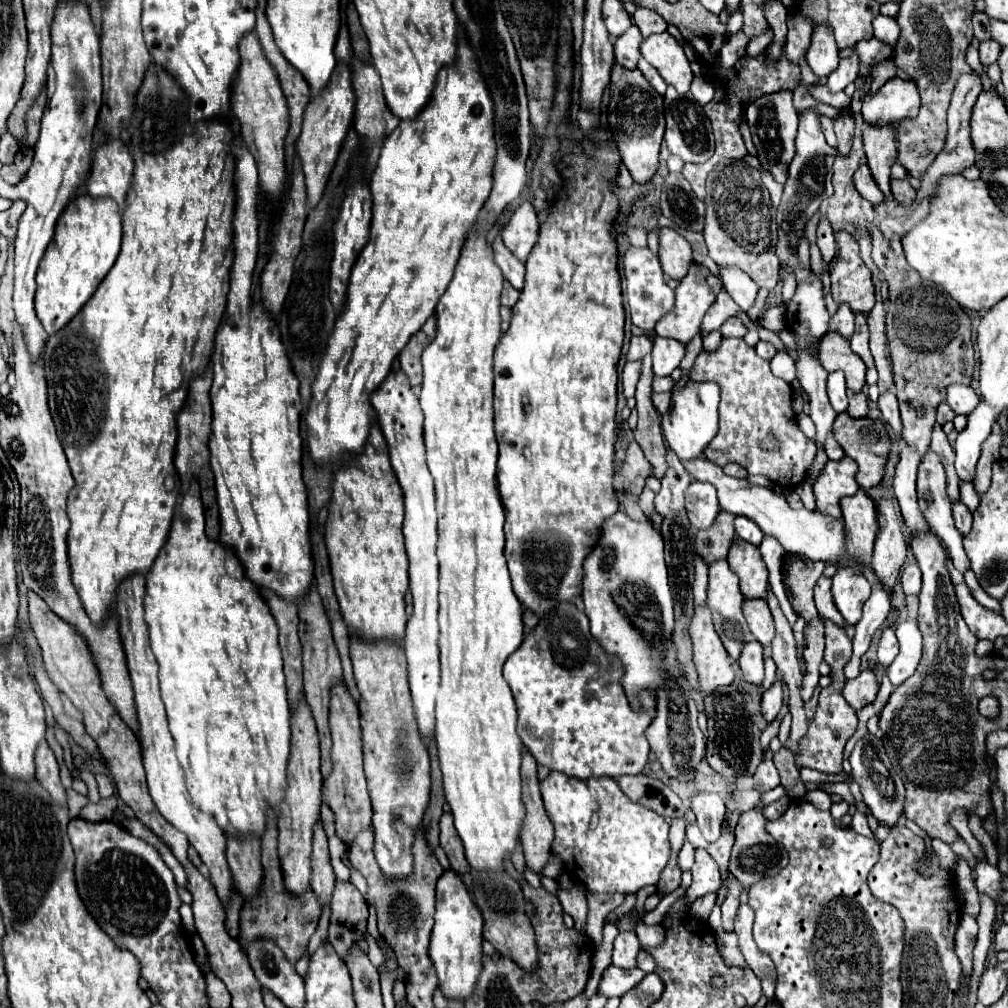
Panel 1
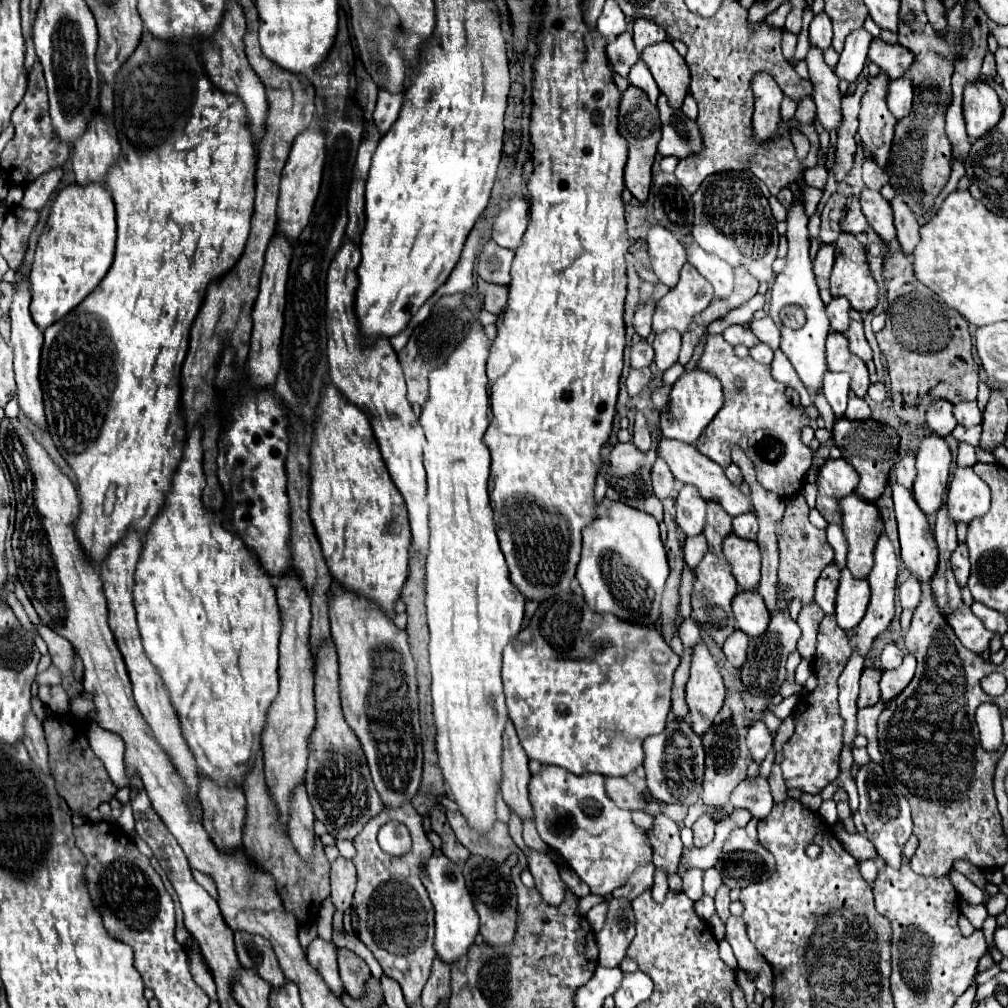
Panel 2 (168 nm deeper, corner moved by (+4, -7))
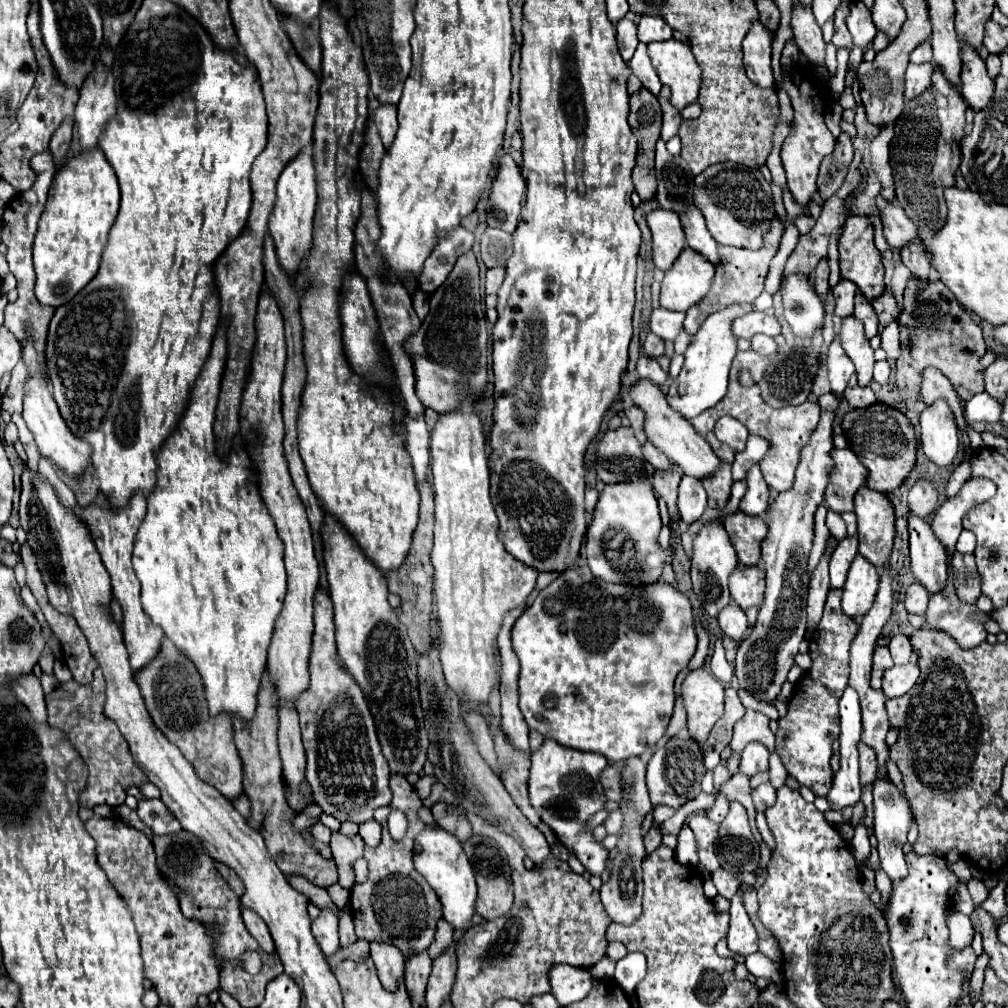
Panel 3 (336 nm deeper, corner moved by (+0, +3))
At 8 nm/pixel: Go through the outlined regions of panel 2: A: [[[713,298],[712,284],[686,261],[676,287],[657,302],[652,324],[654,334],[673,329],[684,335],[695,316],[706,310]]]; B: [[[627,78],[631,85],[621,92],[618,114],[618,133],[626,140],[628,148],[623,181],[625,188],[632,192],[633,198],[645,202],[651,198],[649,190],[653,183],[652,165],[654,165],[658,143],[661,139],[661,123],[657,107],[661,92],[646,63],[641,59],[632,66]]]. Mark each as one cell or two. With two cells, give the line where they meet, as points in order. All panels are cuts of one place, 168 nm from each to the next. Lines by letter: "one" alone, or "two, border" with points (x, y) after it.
A: one
B: two, border (631, 85), (639, 87), (649, 100), (656, 105)

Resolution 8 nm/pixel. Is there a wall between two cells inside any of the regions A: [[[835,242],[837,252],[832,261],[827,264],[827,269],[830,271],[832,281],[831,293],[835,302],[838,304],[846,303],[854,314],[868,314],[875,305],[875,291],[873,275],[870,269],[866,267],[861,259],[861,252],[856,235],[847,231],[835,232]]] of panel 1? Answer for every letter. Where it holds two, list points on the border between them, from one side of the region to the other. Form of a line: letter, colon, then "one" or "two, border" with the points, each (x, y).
A: one

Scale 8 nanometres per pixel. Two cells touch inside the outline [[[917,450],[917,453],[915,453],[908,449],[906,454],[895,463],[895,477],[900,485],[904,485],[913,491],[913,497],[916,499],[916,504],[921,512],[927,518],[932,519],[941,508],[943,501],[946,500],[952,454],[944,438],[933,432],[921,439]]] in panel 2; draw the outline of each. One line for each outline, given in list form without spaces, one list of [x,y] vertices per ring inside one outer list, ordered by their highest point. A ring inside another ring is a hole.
[[[933,432],[921,439],[917,450],[913,497],[921,512],[932,519],[946,500],[952,454],[944,438]]]
[[[908,449],[906,454],[895,463],[895,477],[900,485],[906,486],[908,489],[913,489],[914,479],[916,479],[917,470],[915,468],[916,453]]]

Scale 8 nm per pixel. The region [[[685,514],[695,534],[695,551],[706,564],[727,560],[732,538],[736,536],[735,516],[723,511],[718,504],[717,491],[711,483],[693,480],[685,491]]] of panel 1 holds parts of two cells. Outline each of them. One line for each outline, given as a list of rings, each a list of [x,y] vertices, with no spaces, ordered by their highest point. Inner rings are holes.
[[[693,480],[685,491],[685,514],[694,531],[708,529],[721,511],[711,483]]]
[[[719,511],[708,529],[697,530],[695,551],[706,564],[727,560],[732,538],[736,536],[735,516],[728,511]]]

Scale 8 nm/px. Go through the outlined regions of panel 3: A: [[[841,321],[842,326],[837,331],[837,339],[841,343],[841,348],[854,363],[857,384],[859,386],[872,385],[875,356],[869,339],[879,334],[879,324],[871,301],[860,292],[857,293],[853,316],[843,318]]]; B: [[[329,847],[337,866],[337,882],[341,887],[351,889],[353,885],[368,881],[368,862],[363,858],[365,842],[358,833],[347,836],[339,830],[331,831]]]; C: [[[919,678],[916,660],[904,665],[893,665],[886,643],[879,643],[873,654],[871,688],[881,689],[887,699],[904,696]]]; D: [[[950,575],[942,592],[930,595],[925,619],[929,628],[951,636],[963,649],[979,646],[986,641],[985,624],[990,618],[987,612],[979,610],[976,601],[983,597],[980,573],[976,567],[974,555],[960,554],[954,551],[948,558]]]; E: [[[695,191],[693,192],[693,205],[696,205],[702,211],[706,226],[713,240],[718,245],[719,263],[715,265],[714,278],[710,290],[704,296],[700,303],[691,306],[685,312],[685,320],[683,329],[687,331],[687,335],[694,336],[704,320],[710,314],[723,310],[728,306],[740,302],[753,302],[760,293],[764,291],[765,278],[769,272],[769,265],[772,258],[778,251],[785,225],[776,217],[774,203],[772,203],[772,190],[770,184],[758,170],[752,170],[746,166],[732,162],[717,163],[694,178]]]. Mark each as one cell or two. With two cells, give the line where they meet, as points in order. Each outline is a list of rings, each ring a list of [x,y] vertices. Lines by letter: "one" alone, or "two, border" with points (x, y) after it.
A: two, border (852, 317), (860, 321), (864, 334), (868, 339)
B: two, border (362, 857), (352, 865), (354, 872), (353, 884)
C: two, border (893, 665), (883, 672), (880, 679), (881, 688)
D: two, border (951, 574), (951, 582), (955, 593), (964, 601), (975, 605)
E: two, border (775, 217), (769, 222), (762, 235), (762, 243), (757, 249), (719, 245)

